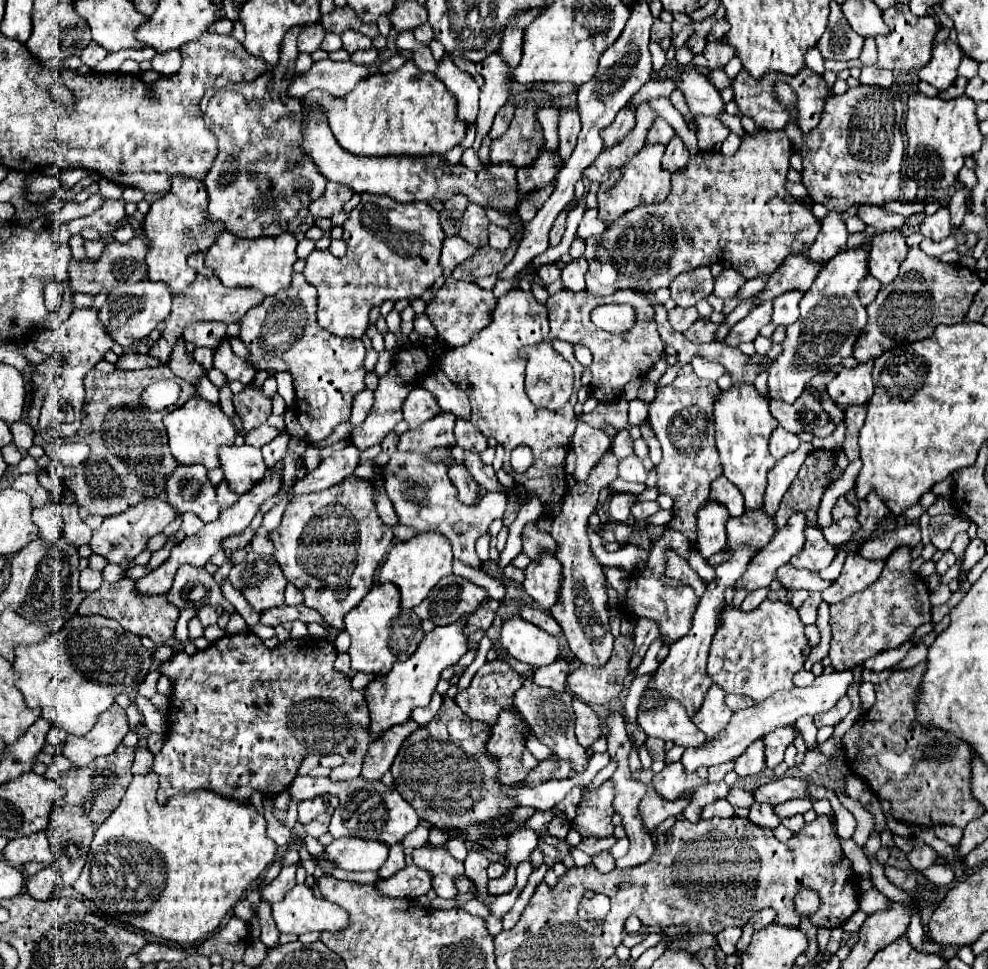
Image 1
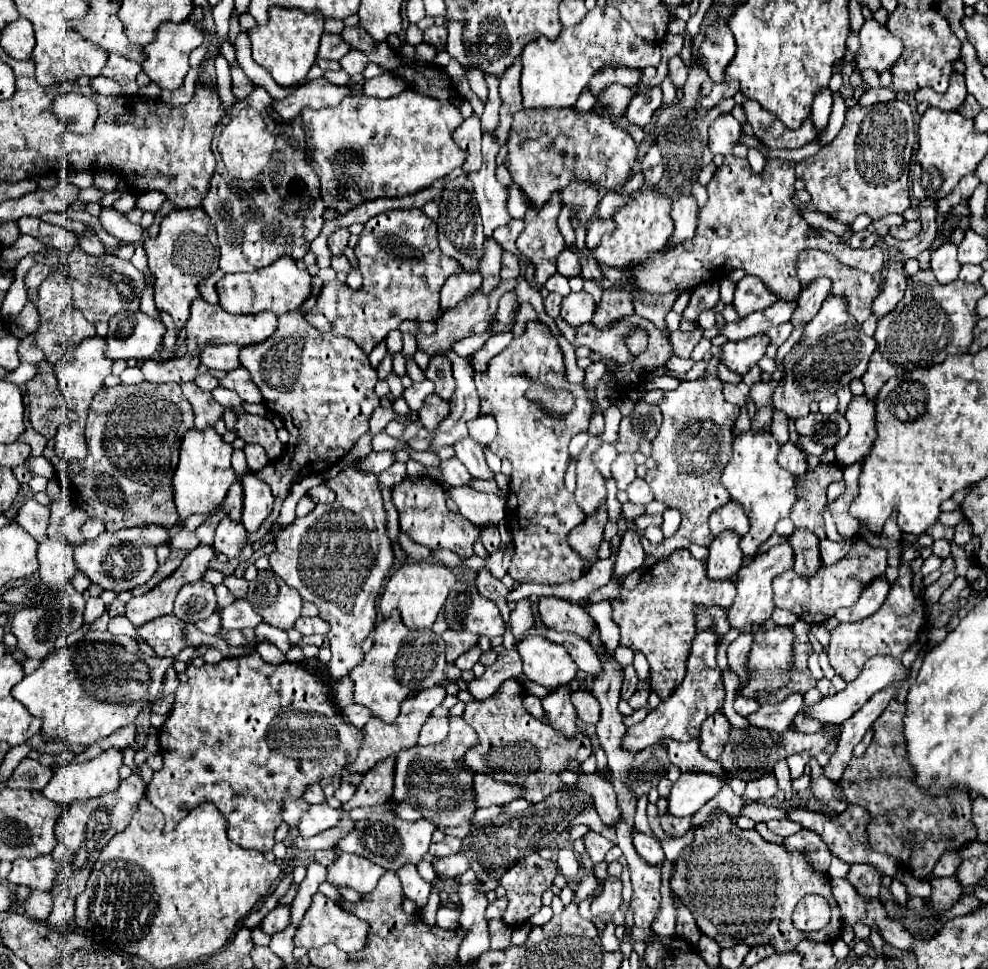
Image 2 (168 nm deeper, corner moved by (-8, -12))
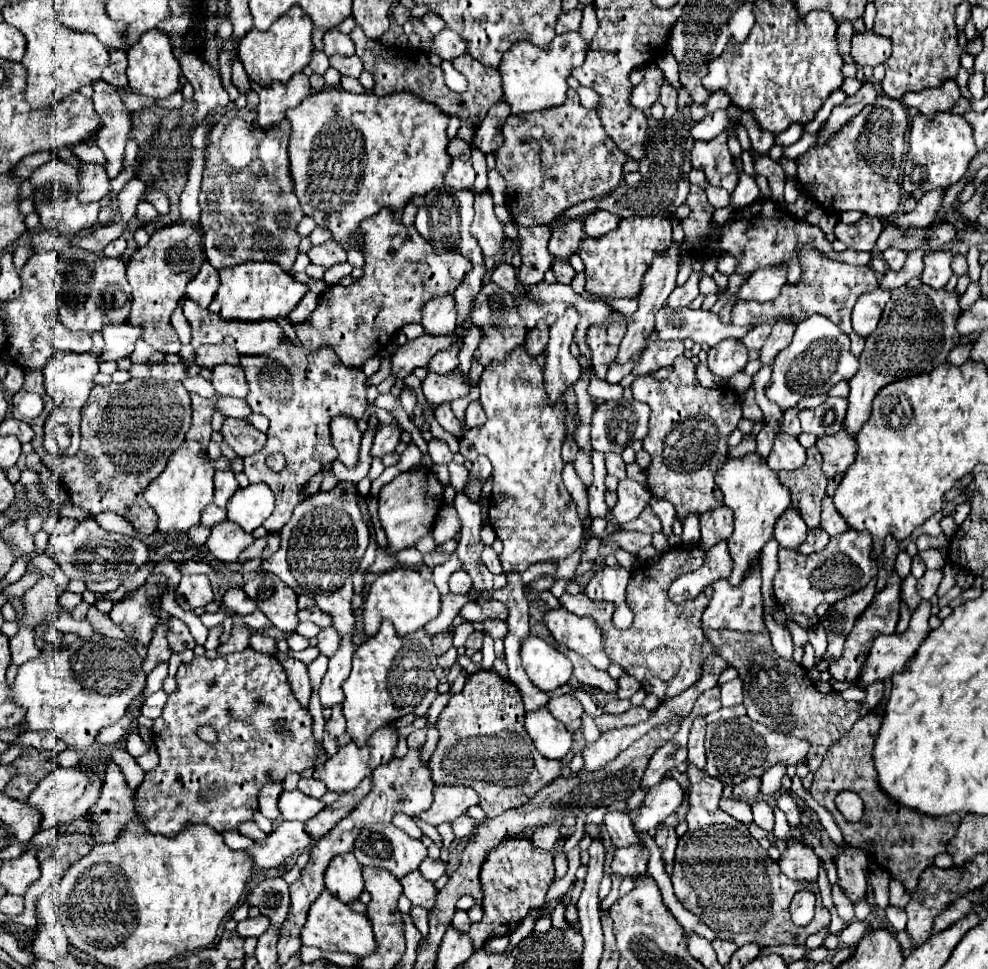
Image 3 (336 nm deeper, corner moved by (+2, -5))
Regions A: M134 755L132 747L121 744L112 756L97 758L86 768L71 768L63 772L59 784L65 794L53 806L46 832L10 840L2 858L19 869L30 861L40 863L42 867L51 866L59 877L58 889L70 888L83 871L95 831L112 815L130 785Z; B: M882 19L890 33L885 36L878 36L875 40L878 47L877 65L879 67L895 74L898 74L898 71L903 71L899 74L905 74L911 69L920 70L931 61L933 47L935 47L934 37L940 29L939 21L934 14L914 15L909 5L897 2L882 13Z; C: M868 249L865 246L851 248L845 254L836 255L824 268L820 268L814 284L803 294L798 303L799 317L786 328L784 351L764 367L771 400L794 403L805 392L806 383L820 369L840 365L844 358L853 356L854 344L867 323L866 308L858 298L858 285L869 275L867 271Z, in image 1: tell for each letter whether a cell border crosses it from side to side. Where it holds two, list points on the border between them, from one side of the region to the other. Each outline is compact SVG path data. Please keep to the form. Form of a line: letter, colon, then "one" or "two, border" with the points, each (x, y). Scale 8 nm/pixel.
A: two, border (45, 832), (54, 859), (51, 865)
B: one
C: one

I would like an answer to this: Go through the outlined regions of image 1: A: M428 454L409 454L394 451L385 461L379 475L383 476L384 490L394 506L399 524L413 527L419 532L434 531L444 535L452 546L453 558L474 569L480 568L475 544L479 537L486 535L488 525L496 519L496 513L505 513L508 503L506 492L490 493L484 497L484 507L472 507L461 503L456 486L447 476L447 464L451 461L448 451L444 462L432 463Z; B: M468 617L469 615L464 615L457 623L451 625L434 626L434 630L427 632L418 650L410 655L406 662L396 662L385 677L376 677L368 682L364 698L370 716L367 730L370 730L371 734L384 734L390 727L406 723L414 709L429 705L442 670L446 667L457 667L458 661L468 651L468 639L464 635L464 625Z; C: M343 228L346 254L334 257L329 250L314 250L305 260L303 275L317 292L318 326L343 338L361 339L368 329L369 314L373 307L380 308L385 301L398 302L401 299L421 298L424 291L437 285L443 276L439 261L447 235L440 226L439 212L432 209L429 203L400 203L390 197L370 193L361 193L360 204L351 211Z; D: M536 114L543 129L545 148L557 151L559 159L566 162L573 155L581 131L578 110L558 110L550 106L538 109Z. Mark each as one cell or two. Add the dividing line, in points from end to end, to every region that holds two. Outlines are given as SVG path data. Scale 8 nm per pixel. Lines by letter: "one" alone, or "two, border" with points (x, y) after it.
A: one
B: one
C: one
D: two, border (559, 110), (557, 123), (559, 143), (557, 150)

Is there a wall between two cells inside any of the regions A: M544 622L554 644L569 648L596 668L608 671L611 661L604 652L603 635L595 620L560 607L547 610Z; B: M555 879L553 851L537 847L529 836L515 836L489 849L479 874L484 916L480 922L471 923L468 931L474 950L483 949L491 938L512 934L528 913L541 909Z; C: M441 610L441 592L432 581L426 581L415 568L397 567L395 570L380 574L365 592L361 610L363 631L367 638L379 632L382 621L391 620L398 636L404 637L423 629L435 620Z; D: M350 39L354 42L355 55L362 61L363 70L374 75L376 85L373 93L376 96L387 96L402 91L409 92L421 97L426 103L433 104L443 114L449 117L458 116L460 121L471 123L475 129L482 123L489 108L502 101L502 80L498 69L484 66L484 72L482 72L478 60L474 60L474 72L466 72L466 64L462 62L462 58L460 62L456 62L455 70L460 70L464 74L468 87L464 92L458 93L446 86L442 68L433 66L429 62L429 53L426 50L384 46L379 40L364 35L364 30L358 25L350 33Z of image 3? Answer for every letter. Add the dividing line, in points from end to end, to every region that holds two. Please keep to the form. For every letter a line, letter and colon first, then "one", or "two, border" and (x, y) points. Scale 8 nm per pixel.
A: one
B: one
C: one
D: one

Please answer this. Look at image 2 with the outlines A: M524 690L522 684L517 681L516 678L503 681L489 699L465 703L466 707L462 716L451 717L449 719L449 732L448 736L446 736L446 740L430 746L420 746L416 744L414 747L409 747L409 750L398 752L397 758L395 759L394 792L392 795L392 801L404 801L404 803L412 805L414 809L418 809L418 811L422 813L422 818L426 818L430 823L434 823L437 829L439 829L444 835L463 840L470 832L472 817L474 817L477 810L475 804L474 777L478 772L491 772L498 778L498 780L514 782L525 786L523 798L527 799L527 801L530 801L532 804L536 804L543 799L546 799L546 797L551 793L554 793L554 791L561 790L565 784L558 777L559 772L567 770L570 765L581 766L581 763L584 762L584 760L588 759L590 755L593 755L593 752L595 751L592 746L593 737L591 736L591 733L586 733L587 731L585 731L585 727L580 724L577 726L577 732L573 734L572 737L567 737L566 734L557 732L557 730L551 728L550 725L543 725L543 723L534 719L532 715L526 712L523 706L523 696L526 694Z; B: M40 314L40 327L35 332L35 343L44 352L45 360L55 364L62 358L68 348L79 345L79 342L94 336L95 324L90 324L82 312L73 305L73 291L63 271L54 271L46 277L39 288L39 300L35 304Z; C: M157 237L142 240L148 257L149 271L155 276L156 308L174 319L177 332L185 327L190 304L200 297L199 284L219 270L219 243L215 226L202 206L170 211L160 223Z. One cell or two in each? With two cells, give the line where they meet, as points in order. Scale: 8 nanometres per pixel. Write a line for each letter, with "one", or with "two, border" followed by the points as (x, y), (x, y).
A: two, border (462, 716), (474, 729), (478, 737), (477, 743), (465, 754), (462, 762), (475, 773)
B: one
C: one

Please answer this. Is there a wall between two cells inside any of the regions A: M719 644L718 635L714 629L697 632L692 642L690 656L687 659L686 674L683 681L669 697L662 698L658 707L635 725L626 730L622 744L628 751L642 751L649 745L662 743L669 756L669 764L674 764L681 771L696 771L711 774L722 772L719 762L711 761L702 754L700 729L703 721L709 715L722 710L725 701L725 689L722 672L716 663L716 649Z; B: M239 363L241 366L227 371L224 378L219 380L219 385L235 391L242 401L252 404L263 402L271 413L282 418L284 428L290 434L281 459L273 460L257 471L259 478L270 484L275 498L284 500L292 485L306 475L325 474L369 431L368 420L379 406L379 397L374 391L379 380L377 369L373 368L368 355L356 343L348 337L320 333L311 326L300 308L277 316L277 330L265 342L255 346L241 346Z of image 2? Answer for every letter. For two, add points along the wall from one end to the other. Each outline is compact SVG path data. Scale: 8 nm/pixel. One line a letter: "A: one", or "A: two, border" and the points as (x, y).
A: two, border (698, 738), (693, 737), (682, 741), (676, 738), (662, 737), (658, 741)
B: two, border (241, 366), (250, 373), (250, 378), (261, 393), (263, 401)

